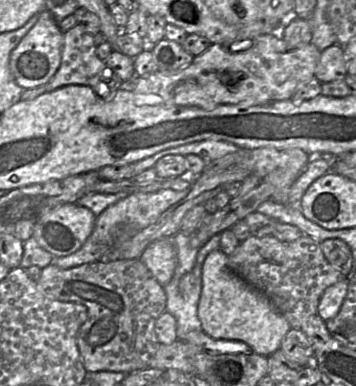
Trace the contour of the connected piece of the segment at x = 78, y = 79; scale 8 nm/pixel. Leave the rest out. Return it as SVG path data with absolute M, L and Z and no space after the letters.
M78 24L63 33L63 49L61 56L61 64L52 79L39 87L26 89L21 95L21 100L34 99L44 93L52 92L68 85L85 85L92 87L96 94L102 98L109 98L112 92L126 88L126 84L122 81L105 61L101 60L96 53L97 45L95 44L94 35L83 30Z

